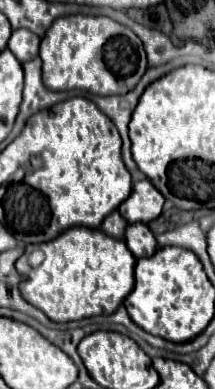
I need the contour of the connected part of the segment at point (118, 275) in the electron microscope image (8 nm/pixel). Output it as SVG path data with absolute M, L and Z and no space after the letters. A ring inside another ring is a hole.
M84 226L68 228L58 238L42 244L28 244L24 254L16 260L16 270L22 276L20 294L22 298L42 310L54 322L72 322L98 314L112 314L126 300L134 288L134 264L136 258L128 252L128 246L122 240L112 240L102 230L92 230Z

